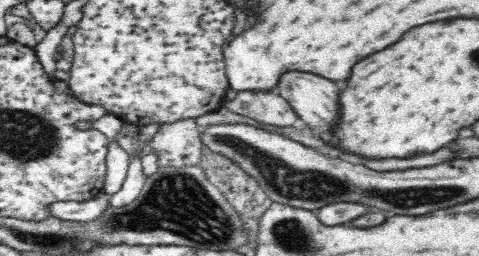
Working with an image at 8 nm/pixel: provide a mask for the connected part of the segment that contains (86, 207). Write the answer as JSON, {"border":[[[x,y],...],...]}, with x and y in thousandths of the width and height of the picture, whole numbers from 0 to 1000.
{"border":[[[211,758],[186,789],[111,789],[98,813],[98,836],[106,852],[140,859],[140,867],[173,867],[173,859],[198,859],[203,844],[215,836],[215,820],[232,797],[228,758]]]}

